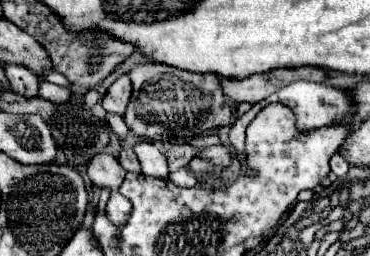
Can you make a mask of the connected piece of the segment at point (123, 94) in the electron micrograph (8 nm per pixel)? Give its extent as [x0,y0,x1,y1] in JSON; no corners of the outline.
[103,74,131,116]

